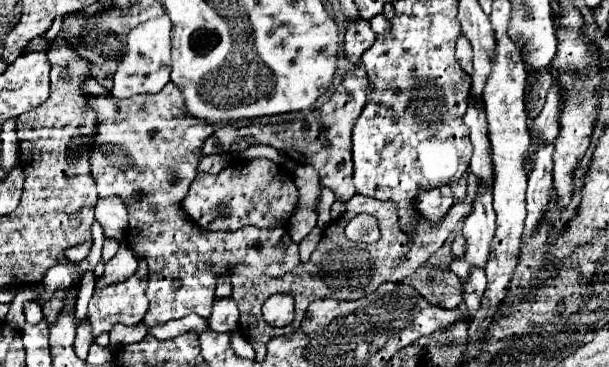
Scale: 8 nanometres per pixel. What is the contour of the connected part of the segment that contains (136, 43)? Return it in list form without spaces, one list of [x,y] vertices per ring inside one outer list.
[[[154,17],[146,23],[136,25],[128,33],[126,51],[114,73],[114,97],[132,97],[138,93],[158,93],[170,81],[170,17]]]

